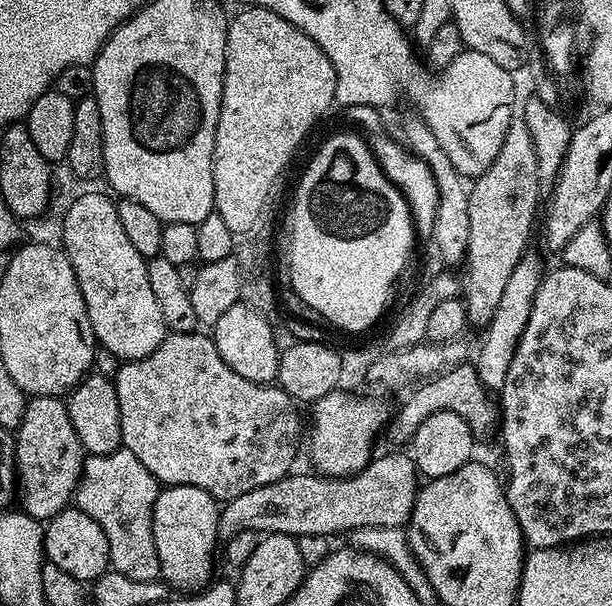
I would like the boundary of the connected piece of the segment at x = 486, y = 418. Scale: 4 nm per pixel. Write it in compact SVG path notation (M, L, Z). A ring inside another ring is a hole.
M459 364L442 371L441 374L435 374L434 377L425 379L421 384L415 385L409 391L410 395L402 402L399 410L393 411L392 417L388 423L388 435L394 442L409 443L413 439L416 428L441 410L456 412L460 420L468 424L468 428L476 436L490 434L499 429L500 410L492 399L491 391L484 388L484 384L478 379L478 367L474 364Z

